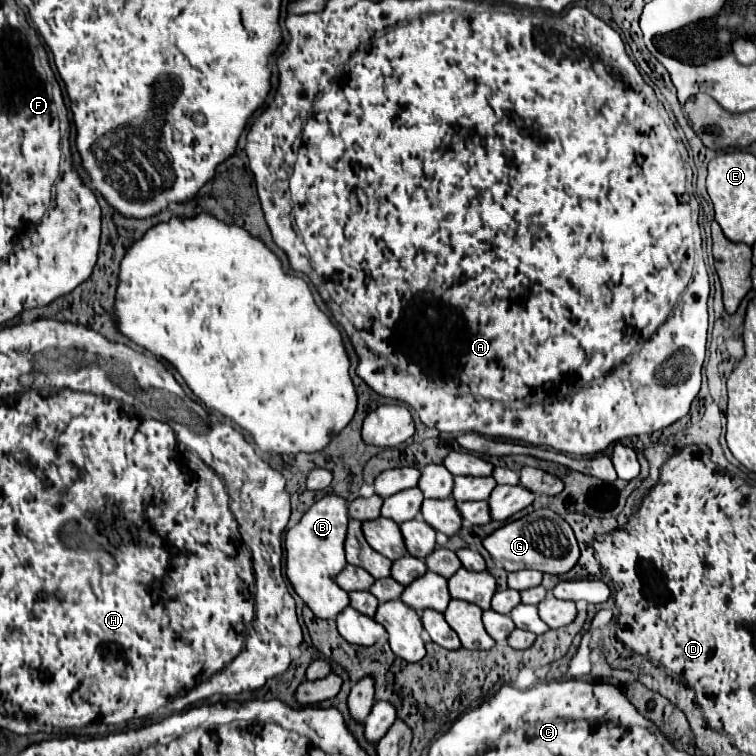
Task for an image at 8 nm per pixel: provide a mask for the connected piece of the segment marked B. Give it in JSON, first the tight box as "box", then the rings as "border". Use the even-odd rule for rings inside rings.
{"box":[285,495,349,619],"border":[[[325,495],[285,535],[287,577],[293,583],[295,593],[319,619],[335,619],[337,613],[349,605],[349,595],[335,583],[337,573],[347,565],[343,549],[345,529],[349,525],[347,505],[349,503],[339,495]]]}

